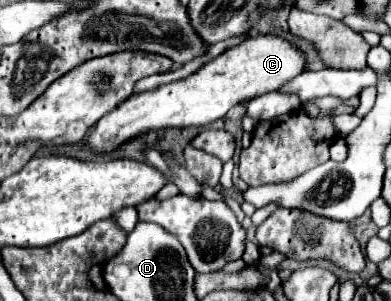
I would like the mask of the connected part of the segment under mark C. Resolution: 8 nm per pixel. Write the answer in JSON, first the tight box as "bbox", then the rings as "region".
{"bbox":[85,36,305,154],"region":[[[277,36],[247,38],[243,44],[229,48],[183,80],[129,96],[123,104],[97,122],[97,126],[85,138],[85,146],[97,154],[109,154],[121,144],[151,130],[209,126],[211,122],[223,118],[239,102],[275,92],[301,72],[305,72],[303,56],[287,40]]]}

